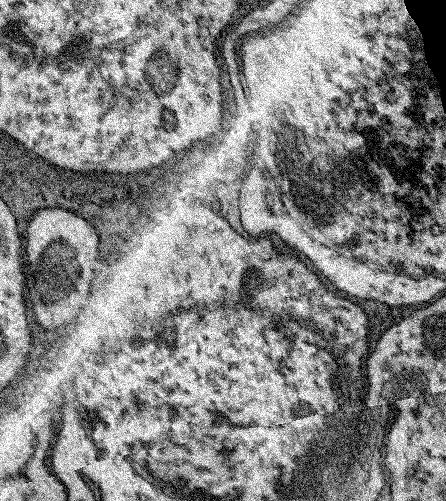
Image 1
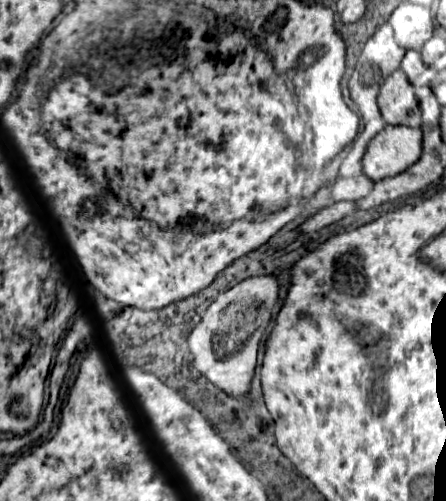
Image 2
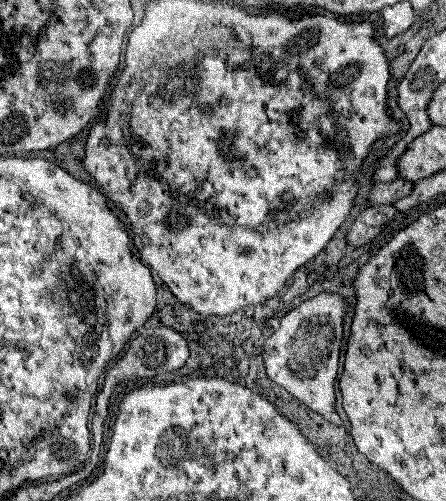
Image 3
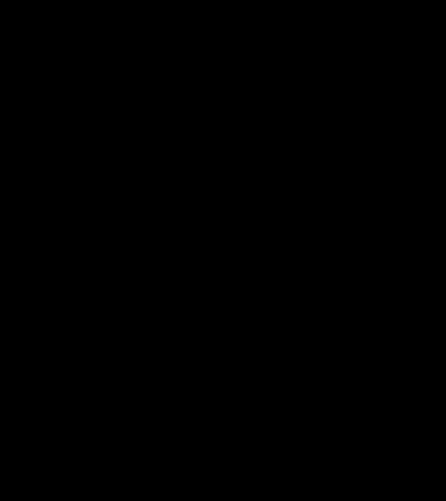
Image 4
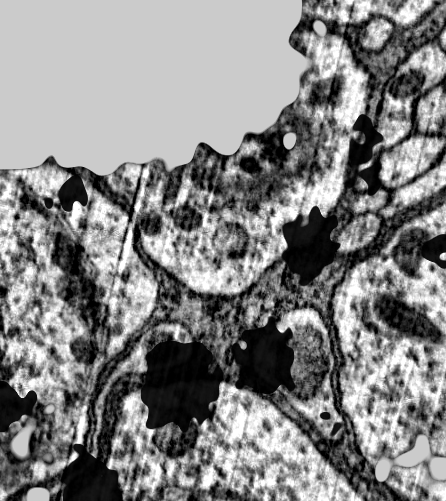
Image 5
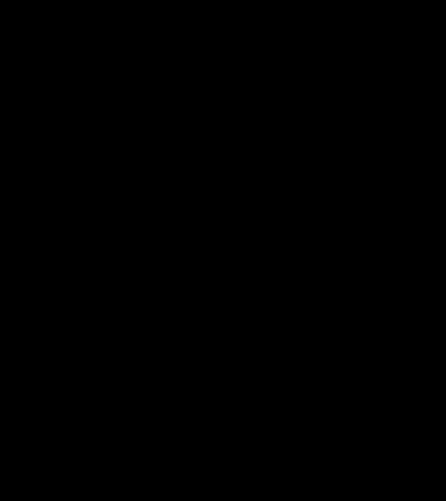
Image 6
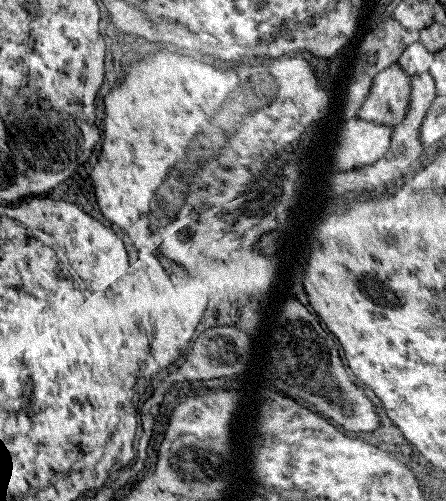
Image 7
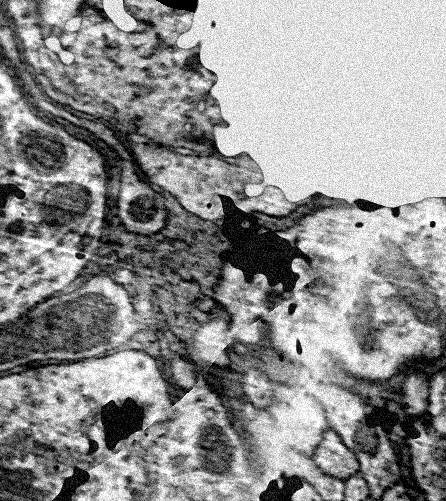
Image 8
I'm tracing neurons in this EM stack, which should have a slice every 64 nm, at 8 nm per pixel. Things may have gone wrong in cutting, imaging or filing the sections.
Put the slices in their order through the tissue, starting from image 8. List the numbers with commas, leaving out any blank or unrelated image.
8, 7, 5, 3, 2, 1

